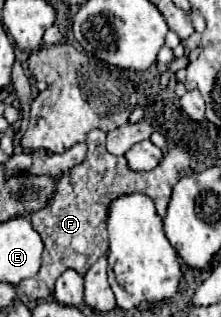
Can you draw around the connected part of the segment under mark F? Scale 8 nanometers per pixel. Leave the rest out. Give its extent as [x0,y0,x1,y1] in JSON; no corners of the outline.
[20,130,190,300]

